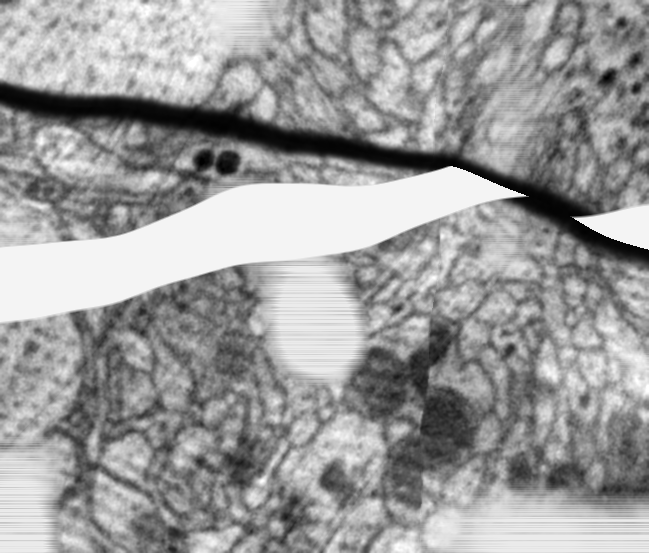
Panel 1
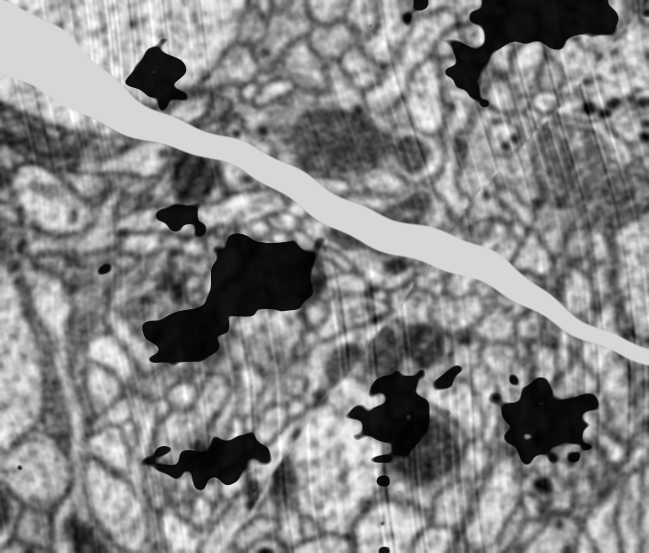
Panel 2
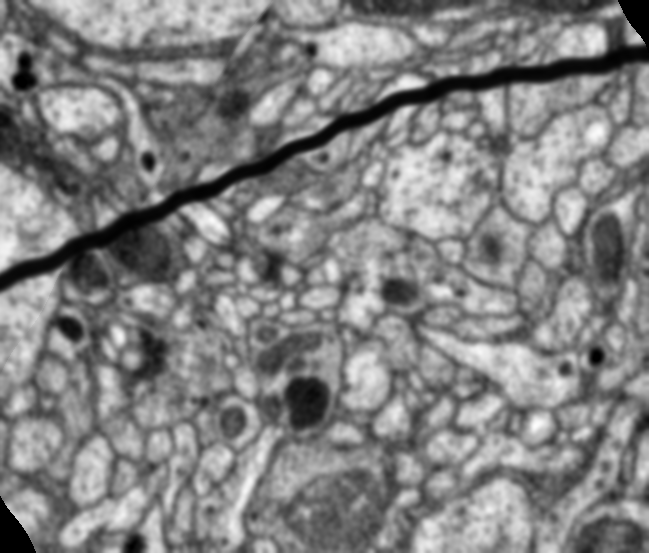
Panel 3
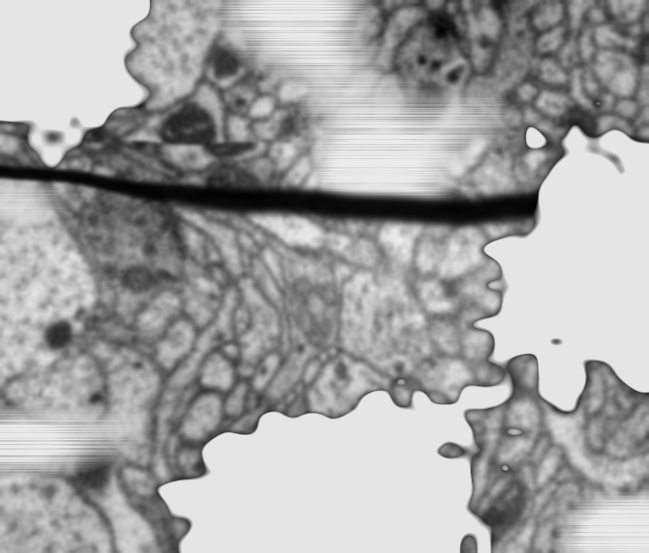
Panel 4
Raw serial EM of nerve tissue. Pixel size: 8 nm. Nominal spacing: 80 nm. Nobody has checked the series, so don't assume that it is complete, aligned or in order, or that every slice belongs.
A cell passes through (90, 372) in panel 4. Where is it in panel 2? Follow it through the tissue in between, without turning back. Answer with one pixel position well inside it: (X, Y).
(40, 474)

